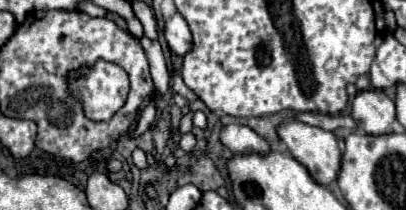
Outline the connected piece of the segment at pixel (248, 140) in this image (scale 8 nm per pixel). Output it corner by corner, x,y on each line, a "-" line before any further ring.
243,124
223,126
221,142
233,154
269,154
271,152
269,142
265,138
261,138
257,132
253,132
249,126
243,126

